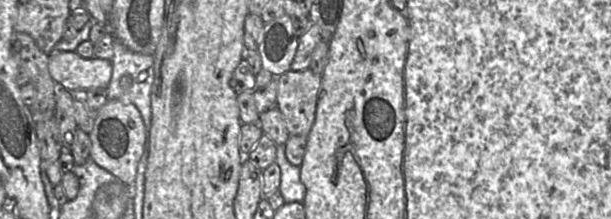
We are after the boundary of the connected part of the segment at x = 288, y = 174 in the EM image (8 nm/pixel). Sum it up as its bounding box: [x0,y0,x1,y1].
[276,145,306,203]

